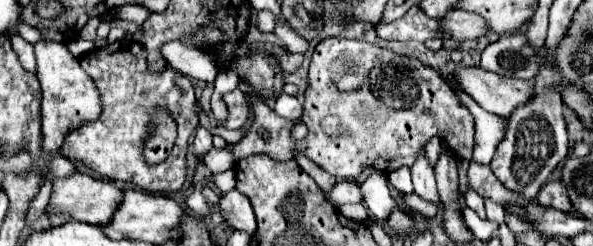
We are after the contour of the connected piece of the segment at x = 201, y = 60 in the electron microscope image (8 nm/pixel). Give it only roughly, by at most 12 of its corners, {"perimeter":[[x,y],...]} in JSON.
{"perimeter":[[168,42],[170,68],[200,82],[214,82],[218,68],[210,50]]}

